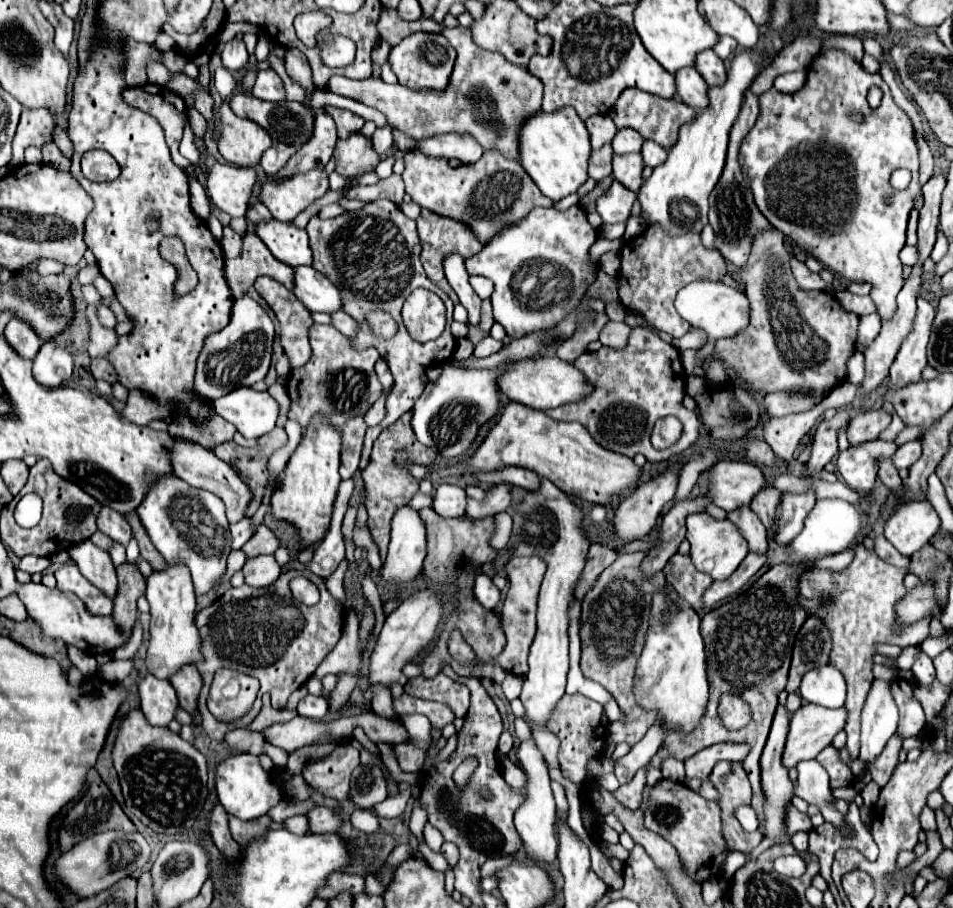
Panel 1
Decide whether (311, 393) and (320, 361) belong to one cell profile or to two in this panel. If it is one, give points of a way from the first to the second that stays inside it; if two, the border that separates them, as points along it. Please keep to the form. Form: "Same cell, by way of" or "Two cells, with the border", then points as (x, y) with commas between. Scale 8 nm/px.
Same cell, by way of (316, 377)

